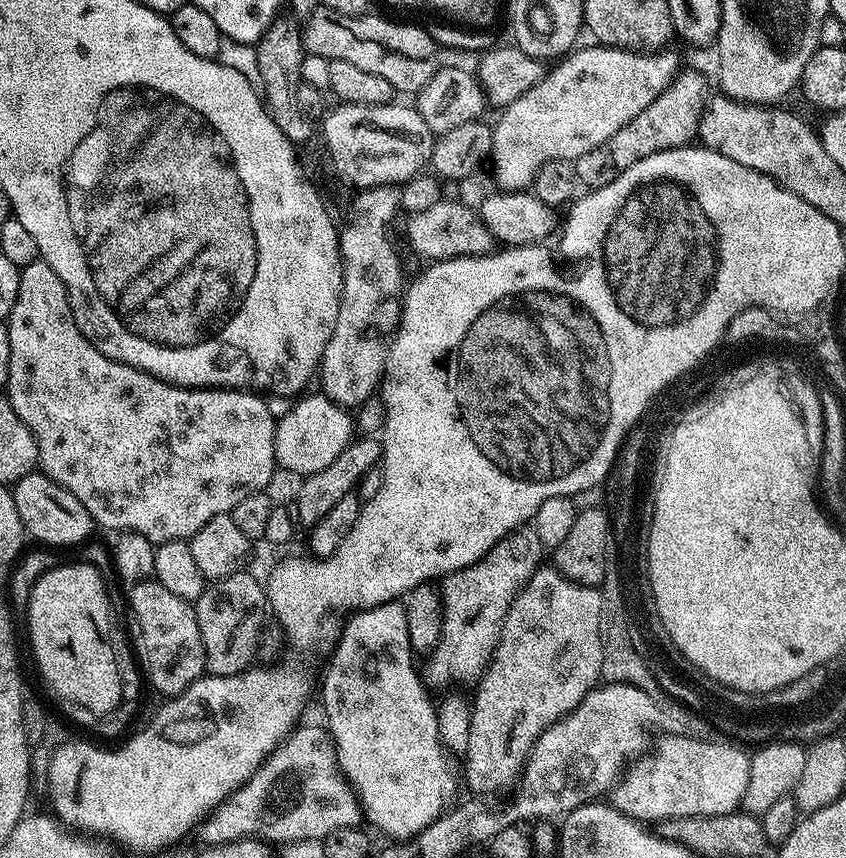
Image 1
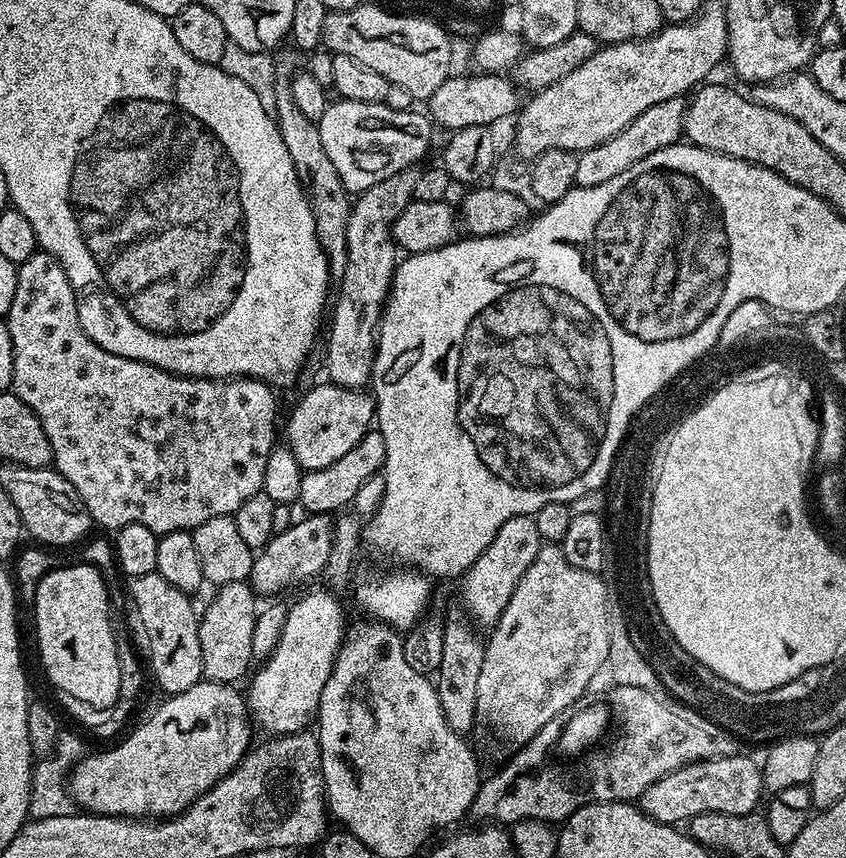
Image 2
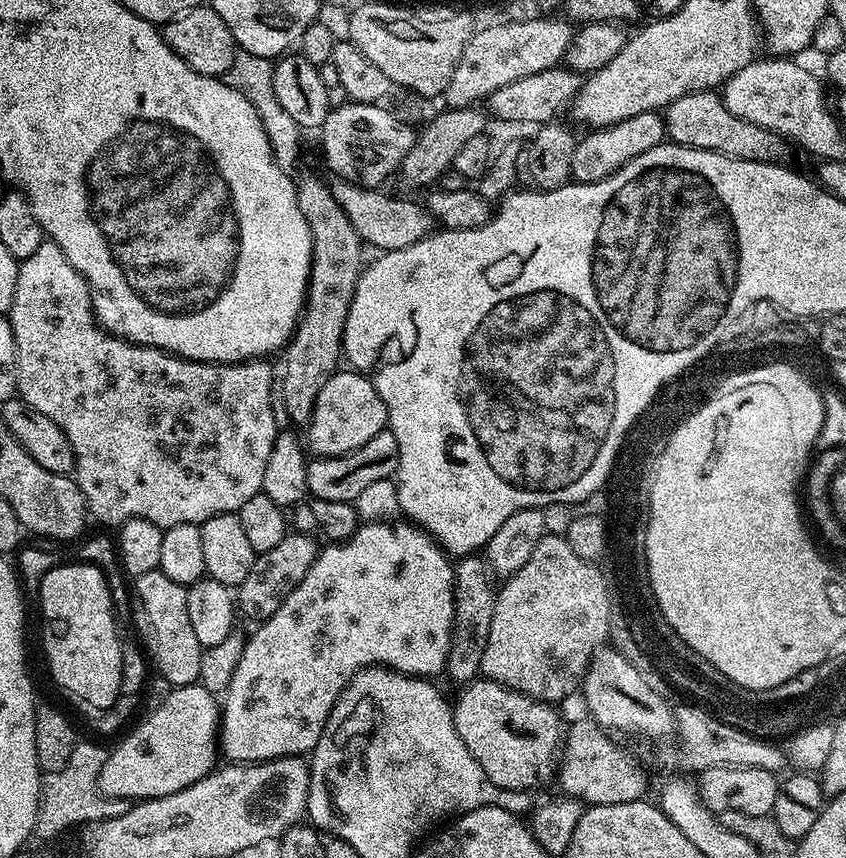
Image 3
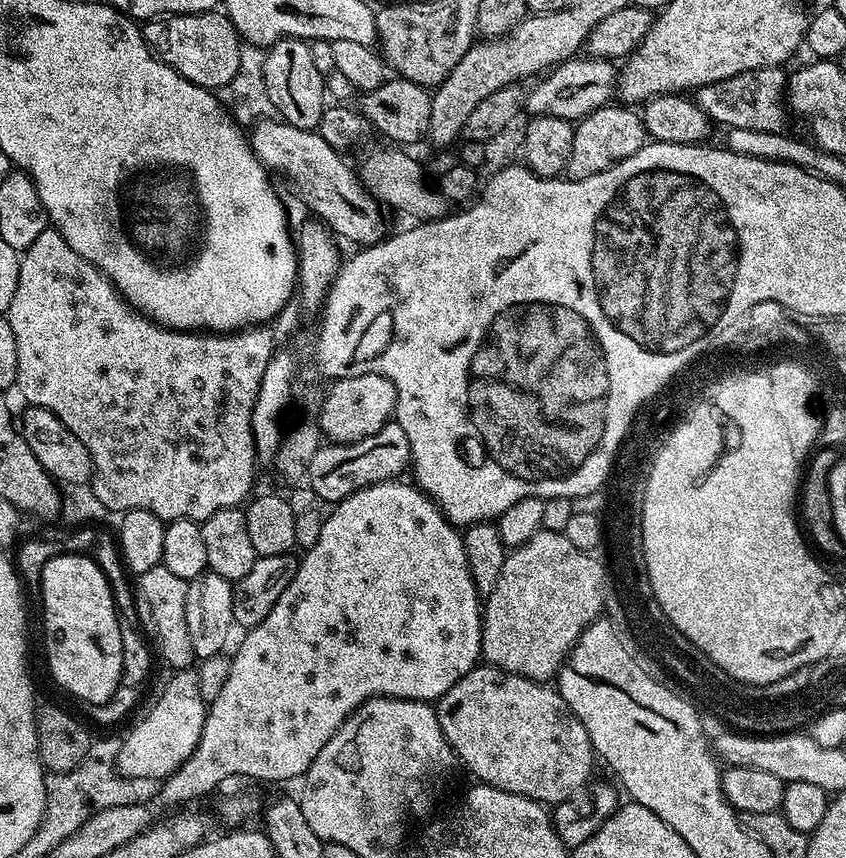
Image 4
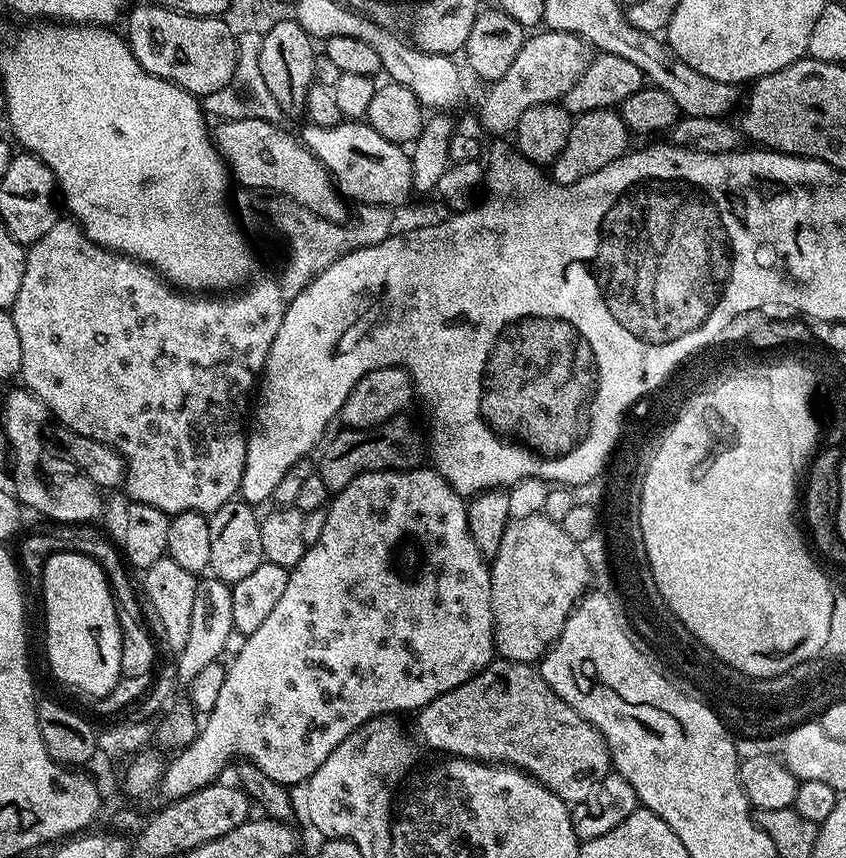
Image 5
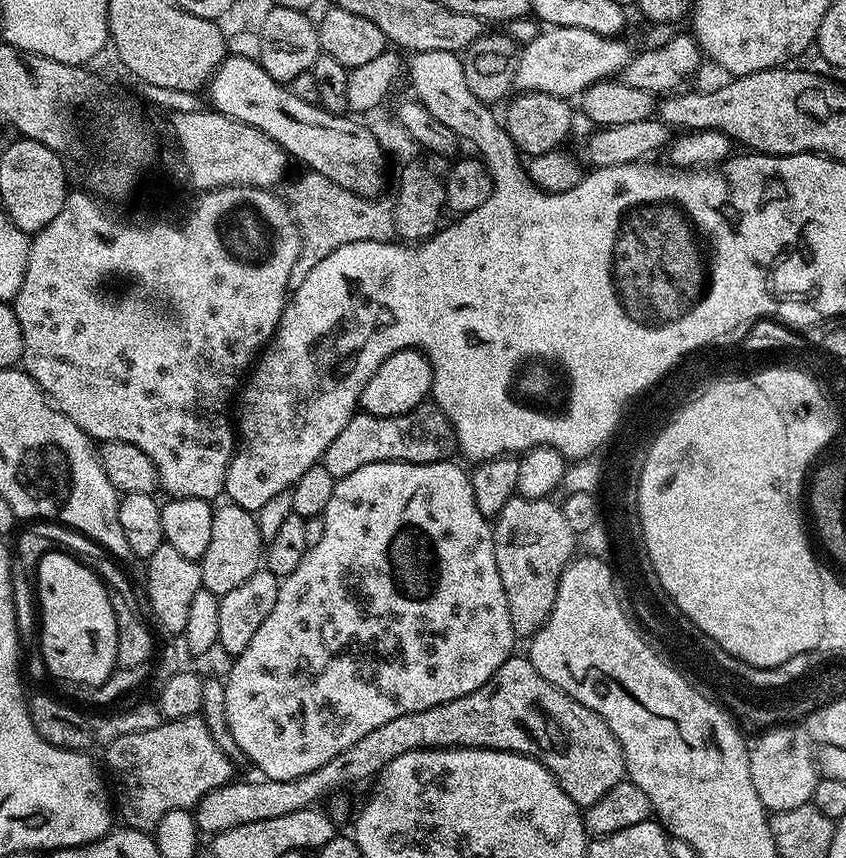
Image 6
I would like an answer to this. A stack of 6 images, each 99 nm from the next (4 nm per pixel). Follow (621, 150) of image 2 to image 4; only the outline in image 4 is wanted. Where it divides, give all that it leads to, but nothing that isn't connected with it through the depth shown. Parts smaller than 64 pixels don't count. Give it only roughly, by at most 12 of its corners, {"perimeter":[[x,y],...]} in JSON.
{"perimeter":[[603,104],[574,127],[567,179],[594,178],[649,140],[643,115]]}

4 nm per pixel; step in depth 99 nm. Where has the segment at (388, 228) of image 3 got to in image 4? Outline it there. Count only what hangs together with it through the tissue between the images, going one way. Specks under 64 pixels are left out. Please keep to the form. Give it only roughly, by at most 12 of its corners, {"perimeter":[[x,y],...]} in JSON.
{"perimeter":[[250,128],[254,154],[298,182],[352,246],[385,239],[382,205],[319,131]]}

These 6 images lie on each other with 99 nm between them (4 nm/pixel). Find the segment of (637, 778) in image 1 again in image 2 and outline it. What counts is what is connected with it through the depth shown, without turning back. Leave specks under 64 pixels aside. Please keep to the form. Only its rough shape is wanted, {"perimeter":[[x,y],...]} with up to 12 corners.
{"perimeter":[[737,754],[671,772],[638,804],[676,826],[753,815],[761,765]]}

